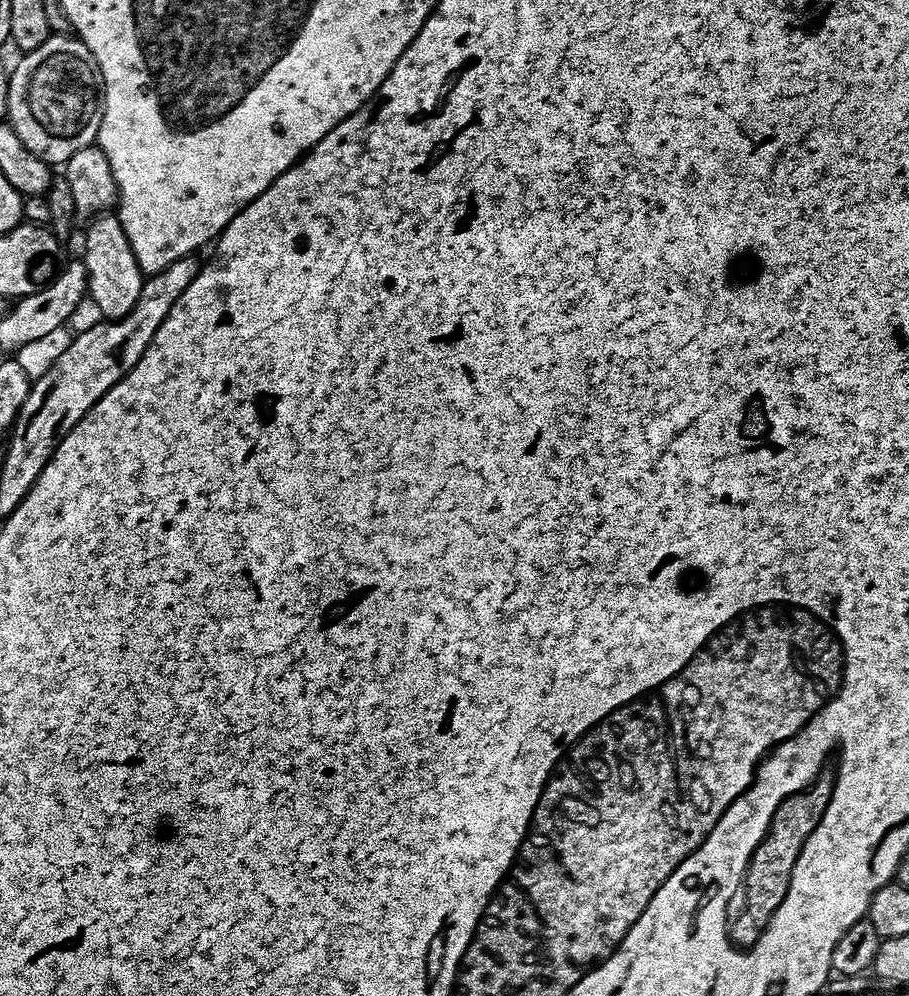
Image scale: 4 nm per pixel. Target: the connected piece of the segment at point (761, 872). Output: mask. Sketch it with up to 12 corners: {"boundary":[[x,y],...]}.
{"boundary":[[835,771],[787,796],[727,904],[728,939],[752,947],[785,900],[825,816]]}

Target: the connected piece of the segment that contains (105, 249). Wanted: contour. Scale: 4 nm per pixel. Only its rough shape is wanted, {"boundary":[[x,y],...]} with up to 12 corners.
{"boundary":[[119,215],[84,232],[84,275],[104,320],[121,320],[146,279]]}

